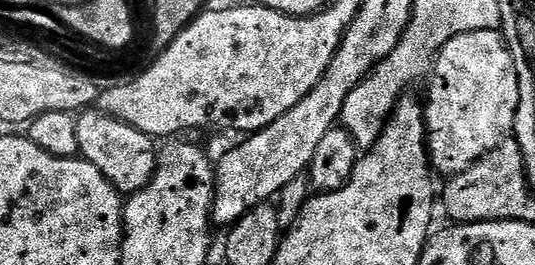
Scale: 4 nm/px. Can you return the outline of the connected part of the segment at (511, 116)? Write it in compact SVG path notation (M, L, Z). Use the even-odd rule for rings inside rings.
M499 30L453 36L436 54L427 84L423 120L427 124L427 156L436 175L465 172L514 131L519 77L510 45Z

